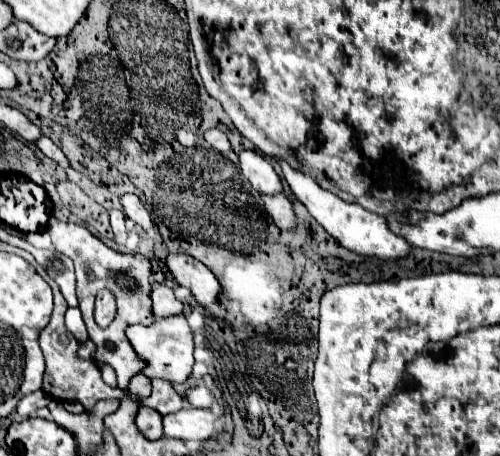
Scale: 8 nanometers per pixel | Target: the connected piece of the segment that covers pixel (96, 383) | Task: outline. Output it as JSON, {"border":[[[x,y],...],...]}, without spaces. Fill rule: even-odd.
{"border":[[[50,286],[54,292],[54,312],[52,312],[52,320],[48,324],[48,328],[40,334],[40,346],[46,358],[46,372],[44,372],[44,386],[42,390],[58,402],[68,402],[68,400],[76,400],[82,406],[86,406],[86,410],[92,410],[94,404],[98,400],[104,398],[126,398],[126,394],[120,388],[110,388],[108,384],[104,384],[102,376],[100,376],[100,366],[94,360],[82,360],[78,356],[78,340],[68,332],[68,328],[64,326],[64,312],[68,308],[68,304],[64,302],[64,296],[60,294],[58,286]]]}

